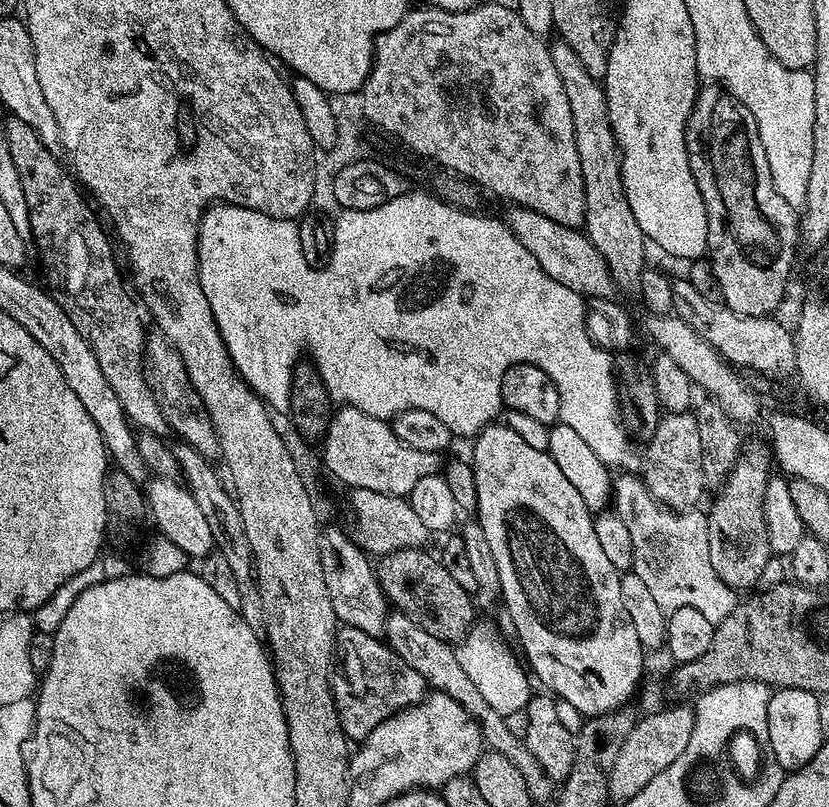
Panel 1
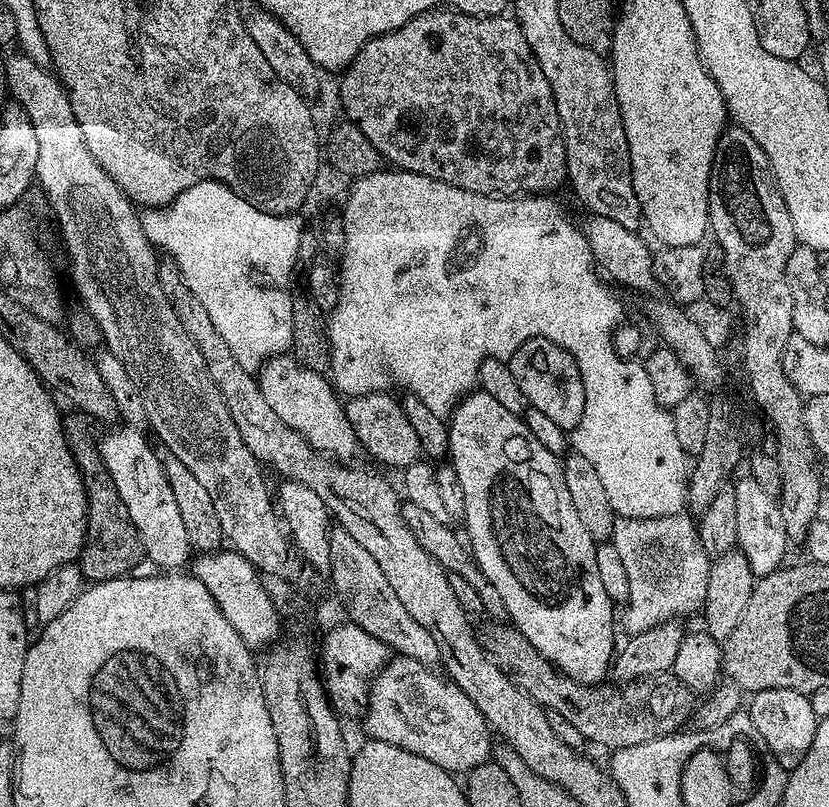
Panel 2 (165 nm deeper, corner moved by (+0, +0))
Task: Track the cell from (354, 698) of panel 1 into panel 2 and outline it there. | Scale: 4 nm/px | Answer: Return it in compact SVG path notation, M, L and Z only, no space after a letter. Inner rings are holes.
M393 655L368 689L366 707L362 712L364 728L371 739L390 742L390 746L402 746L402 750L410 750L410 754L418 754L418 758L426 758L434 762L434 766L442 766L442 770L447 772L467 774L480 764L489 763L494 752L493 733L478 706L474 706L474 702L470 702L470 698L462 694L456 683L445 679L443 675L435 676L432 672L435 671L429 665L414 658Z

